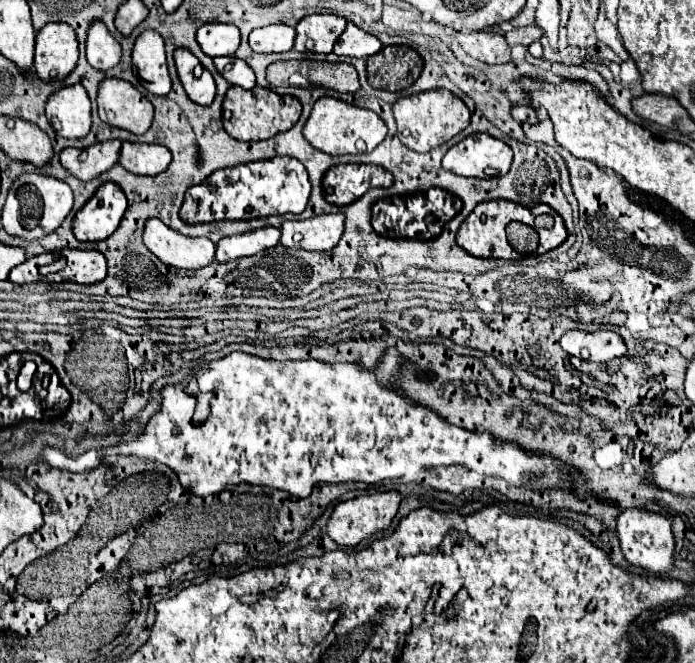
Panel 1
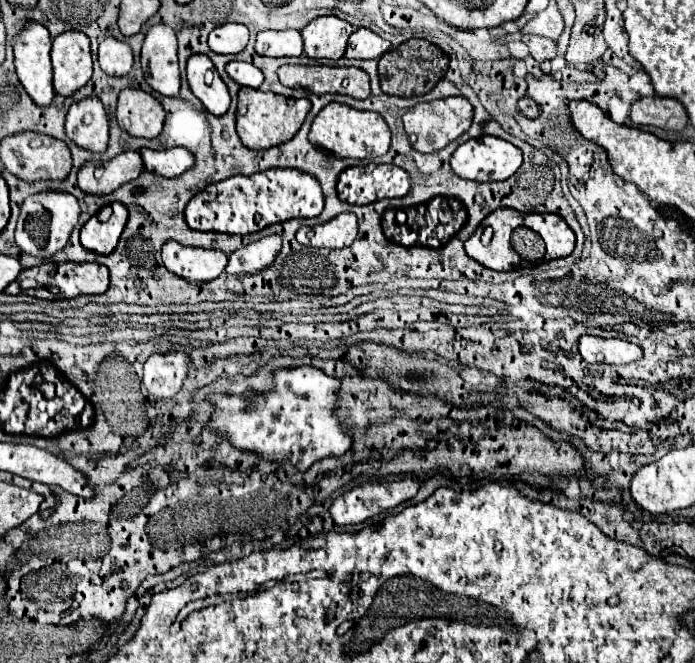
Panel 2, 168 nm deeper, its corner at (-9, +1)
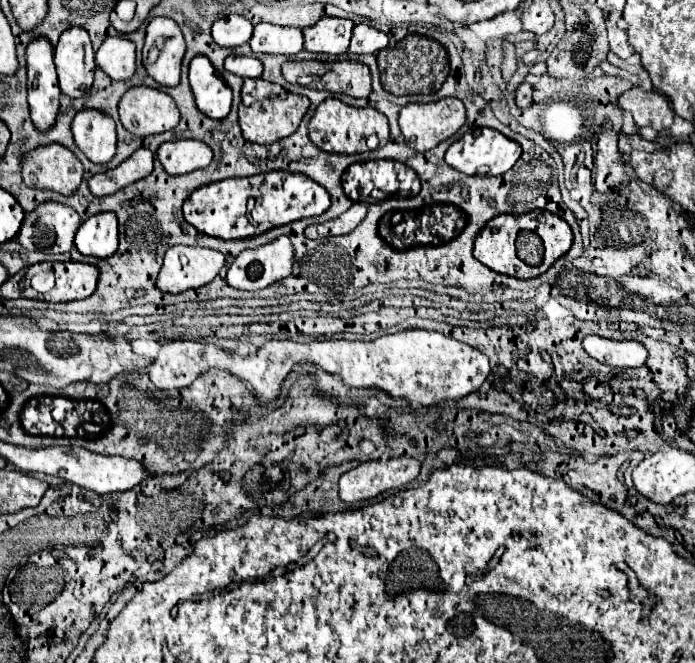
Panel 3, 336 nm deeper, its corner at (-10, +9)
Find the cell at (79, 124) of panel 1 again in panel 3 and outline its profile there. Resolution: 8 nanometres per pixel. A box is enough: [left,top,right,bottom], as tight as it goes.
[72,110,116,164]

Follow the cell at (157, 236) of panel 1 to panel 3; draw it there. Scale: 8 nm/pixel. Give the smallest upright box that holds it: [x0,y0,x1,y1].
[156,246,224,294]

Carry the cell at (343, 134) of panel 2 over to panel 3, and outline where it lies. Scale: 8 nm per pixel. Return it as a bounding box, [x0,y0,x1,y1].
[308,98,388,154]

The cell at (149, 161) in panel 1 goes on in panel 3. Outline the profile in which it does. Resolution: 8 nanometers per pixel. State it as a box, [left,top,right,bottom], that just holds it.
[158,140,212,176]

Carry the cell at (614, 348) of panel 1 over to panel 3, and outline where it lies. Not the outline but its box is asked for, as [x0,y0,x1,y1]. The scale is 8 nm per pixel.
[584,336,648,368]

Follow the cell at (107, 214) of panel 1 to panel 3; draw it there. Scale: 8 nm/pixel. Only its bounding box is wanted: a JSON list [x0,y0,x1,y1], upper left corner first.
[76,212,118,258]

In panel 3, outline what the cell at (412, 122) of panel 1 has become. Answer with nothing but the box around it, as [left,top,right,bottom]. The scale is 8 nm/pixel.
[398,98,466,152]

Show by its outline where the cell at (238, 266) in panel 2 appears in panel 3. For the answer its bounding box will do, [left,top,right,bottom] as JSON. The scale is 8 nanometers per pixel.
[226,236,294,290]

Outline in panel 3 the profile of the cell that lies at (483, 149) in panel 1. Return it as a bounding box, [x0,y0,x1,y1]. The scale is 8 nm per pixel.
[444,128,522,176]

